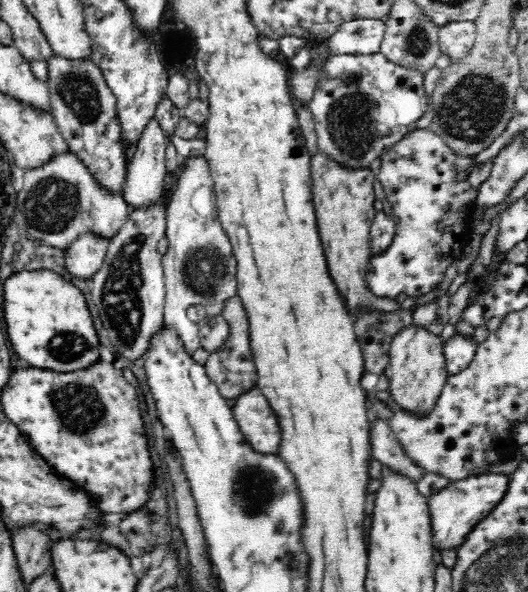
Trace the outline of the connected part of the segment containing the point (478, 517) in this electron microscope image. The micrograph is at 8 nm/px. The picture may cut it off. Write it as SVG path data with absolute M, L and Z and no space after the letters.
M481 473L452 480L441 491L427 499L437 557L444 550L458 550L473 527L490 515L509 487L511 473Z

